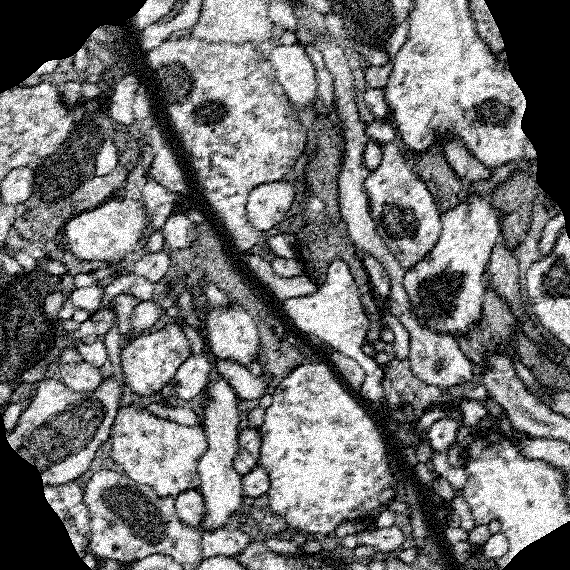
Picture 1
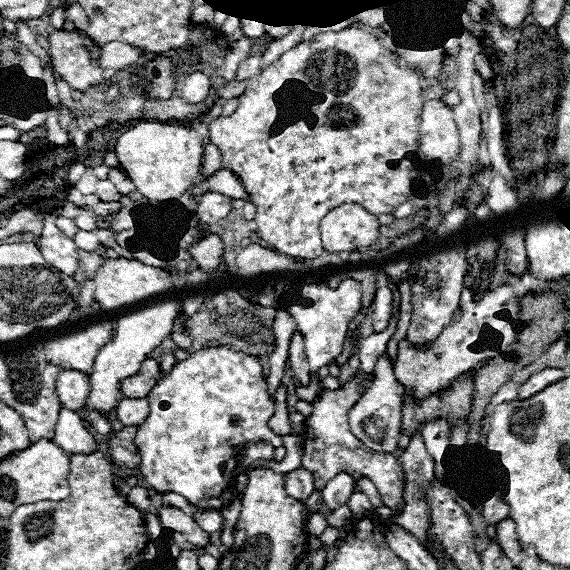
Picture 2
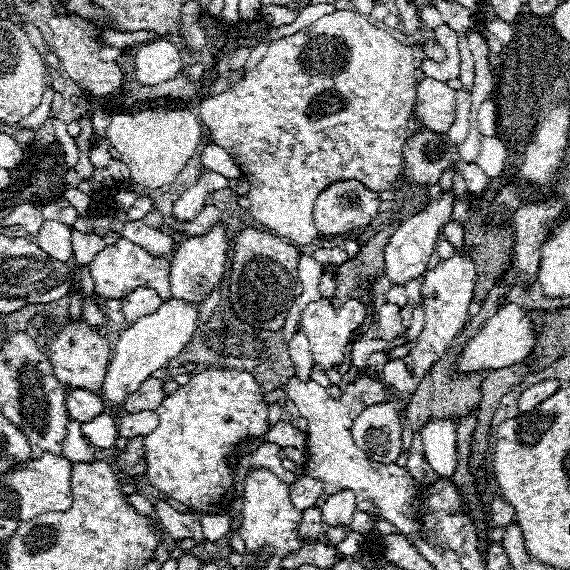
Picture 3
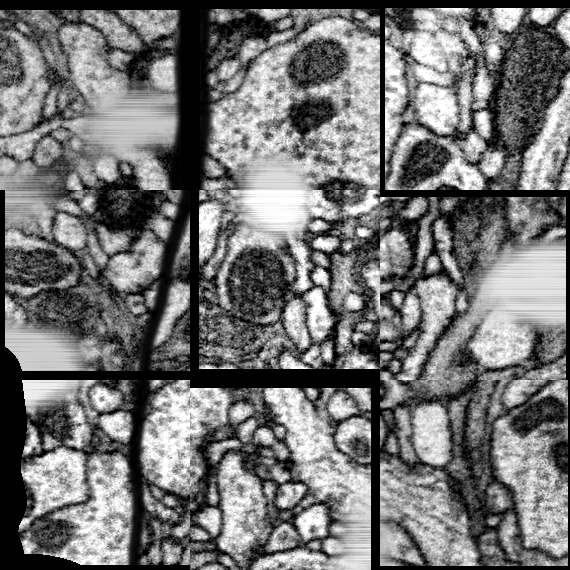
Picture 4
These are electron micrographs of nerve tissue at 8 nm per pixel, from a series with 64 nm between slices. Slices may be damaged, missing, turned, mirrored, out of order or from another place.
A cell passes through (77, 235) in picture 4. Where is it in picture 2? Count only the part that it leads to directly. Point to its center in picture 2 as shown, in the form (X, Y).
(61, 252)

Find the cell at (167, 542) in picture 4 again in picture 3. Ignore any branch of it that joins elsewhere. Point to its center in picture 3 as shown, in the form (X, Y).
(189, 567)

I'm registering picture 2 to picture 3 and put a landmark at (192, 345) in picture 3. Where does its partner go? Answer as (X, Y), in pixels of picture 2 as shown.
(186, 324)

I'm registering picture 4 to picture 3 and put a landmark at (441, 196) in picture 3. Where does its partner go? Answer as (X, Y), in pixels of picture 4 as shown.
(429, 202)

